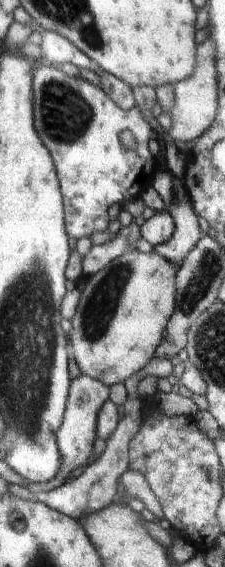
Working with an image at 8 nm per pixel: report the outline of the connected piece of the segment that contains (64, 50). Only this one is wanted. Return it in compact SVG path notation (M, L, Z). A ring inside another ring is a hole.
M48 30L42 33L43 40L40 44L43 56L52 64L74 64L78 68L88 68L94 70L91 60L82 52L77 45L70 42L62 32L58 30Z

